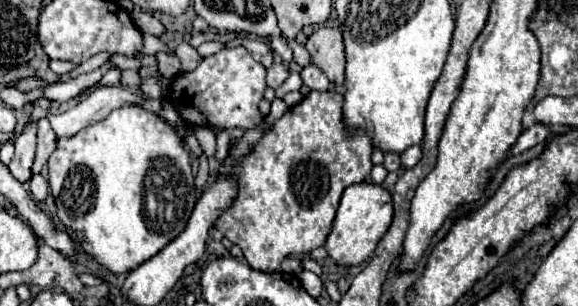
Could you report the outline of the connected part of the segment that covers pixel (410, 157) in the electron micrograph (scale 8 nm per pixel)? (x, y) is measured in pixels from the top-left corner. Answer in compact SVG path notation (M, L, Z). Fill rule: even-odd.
M412 145L410 149L406 149L406 151L400 155L402 165L404 165L406 169L414 167L414 165L420 161L420 157L422 157L422 149L420 149L420 145Z

